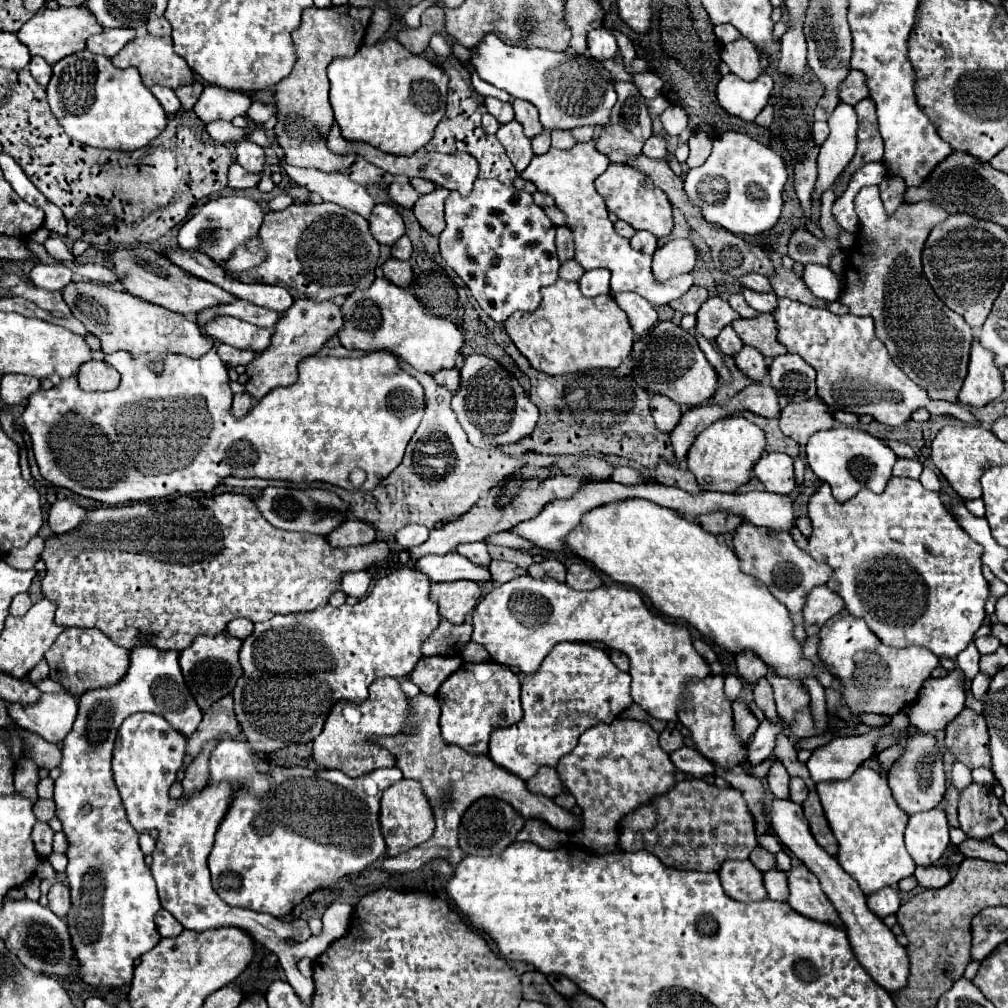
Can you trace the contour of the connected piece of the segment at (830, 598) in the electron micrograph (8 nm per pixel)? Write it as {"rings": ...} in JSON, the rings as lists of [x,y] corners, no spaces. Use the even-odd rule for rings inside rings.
{"rings":[[[818,585],[814,587],[804,603],[802,615],[804,615],[804,629],[808,635],[816,635],[820,631],[820,627],[834,617],[836,613],[840,613],[844,609],[844,601],[840,601],[840,597],[836,593],[832,593],[826,585]]]}

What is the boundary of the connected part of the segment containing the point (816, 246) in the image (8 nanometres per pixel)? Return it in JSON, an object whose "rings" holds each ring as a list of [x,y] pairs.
{"rings":[[[832,187],[824,191],[820,205],[820,225],[824,225],[824,239],[817,239],[806,227],[793,232],[788,242],[788,255],[800,263],[820,263],[828,265],[830,255],[840,247],[838,245],[838,223],[832,215],[832,205],[836,195]]]}

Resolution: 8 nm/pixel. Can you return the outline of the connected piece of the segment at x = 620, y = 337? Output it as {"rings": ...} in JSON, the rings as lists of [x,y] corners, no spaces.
{"rings":[[[558,279],[556,283],[548,285],[542,291],[542,307],[538,307],[532,313],[516,311],[512,317],[504,321],[508,337],[514,341],[518,351],[530,361],[530,365],[546,375],[566,375],[566,373],[578,373],[578,371],[590,371],[590,369],[616,369],[622,359],[626,359],[632,351],[634,343],[634,331],[628,323],[626,313],[612,301],[612,295],[598,295],[598,297],[582,297],[578,283],[570,283],[564,279]]]}

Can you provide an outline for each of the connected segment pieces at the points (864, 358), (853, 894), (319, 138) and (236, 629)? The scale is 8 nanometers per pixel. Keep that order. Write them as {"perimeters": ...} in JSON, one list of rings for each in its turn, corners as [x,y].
{"perimeters":[[[[778,299],[774,317],[778,323],[778,341],[788,349],[788,353],[800,355],[816,369],[818,397],[830,411],[848,411],[856,415],[868,413],[878,423],[898,427],[910,421],[910,415],[916,409],[926,409],[930,415],[952,415],[964,423],[978,425],[966,405],[934,401],[926,395],[926,389],[920,389],[904,375],[874,335],[872,317],[858,317],[852,313],[834,315],[828,309],[810,307],[792,299]]],[[[774,797],[768,805],[768,821],[772,827],[772,833],[780,839],[780,843],[792,851],[818,879],[822,885],[822,891],[828,895],[828,899],[832,901],[834,909],[838,911],[852,951],[856,955],[856,959],[860,961],[860,965],[870,973],[870,977],[880,983],[886,991],[898,991],[906,985],[906,977],[908,977],[908,955],[906,949],[896,941],[894,933],[884,925],[884,921],[880,917],[876,917],[868,905],[866,905],[866,895],[860,891],[858,883],[844,873],[844,869],[838,865],[838,861],[824,853],[824,849],[820,849],[820,845],[814,841],[810,829],[808,829],[808,821],[802,813],[802,807],[792,803],[790,799],[778,799]]],[[[352,5],[316,9],[310,7],[302,13],[302,25],[292,31],[292,41],[296,49],[296,63],[288,77],[276,85],[274,103],[278,123],[274,127],[276,141],[284,149],[286,161],[296,167],[314,167],[320,171],[346,171],[356,155],[336,155],[326,149],[326,133],[334,123],[332,107],[328,101],[330,83],[326,77],[326,67],[336,57],[350,57],[362,45],[372,9],[356,9]]],[[[234,619],[234,621],[228,623],[228,629],[226,629],[226,631],[228,631],[232,637],[246,639],[246,637],[252,633],[252,627],[254,627],[254,623],[252,623],[250,619]]]]}

